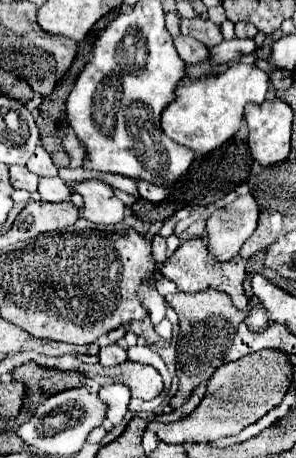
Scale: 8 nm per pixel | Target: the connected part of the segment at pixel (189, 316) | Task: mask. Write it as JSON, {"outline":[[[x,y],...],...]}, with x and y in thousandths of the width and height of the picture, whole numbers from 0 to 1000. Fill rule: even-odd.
{"outline":[[[591,638],[557,646],[564,664],[598,681],[605,690],[605,738],[598,738],[598,825],[605,825],[605,852],[571,873],[578,891],[605,891],[632,878],[645,852],[693,834],[713,812],[767,790],[774,760],[787,755],[787,734],[801,725],[807,703],[821,703],[828,686],[794,677],[780,664],[780,651],[753,638],[666,638],[666,642],[625,642]]]}

